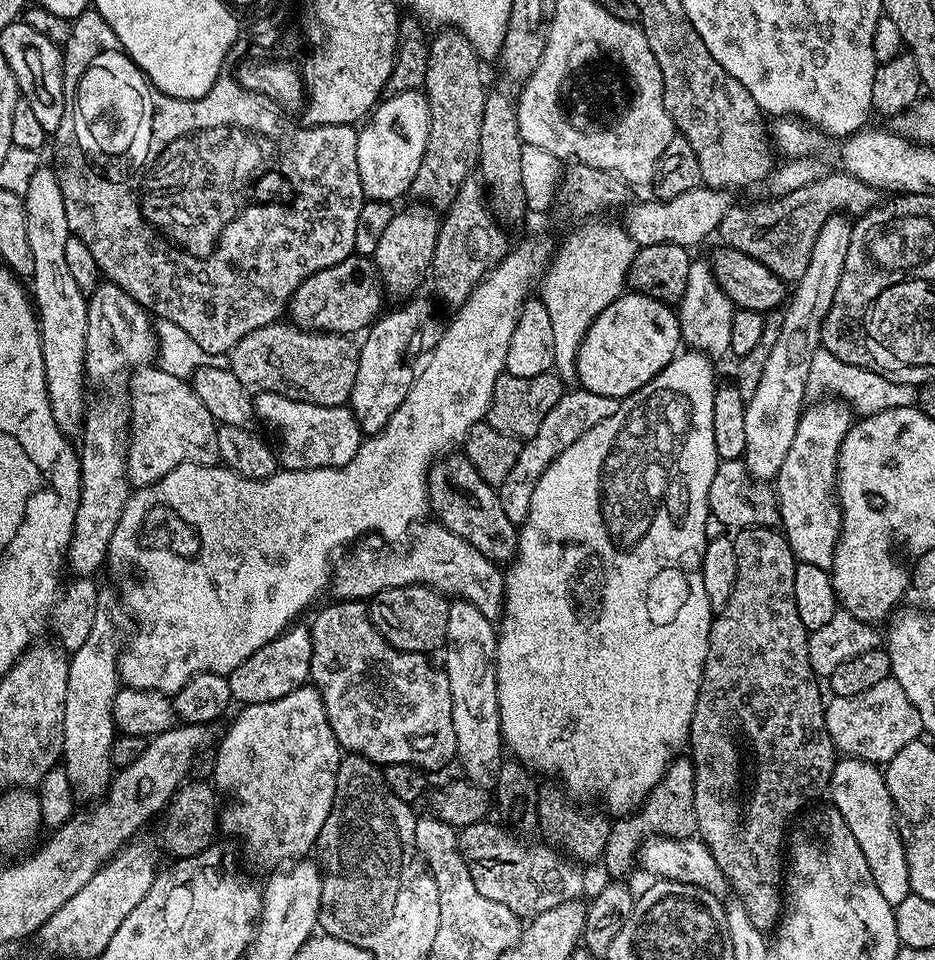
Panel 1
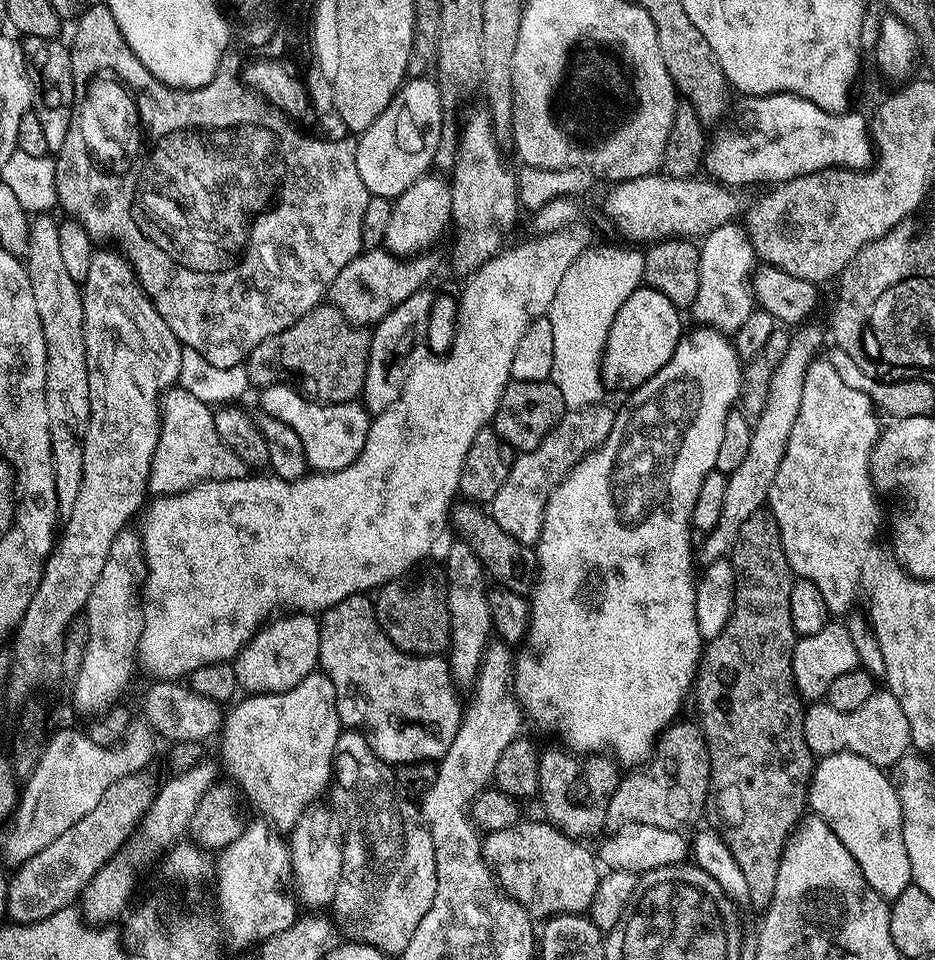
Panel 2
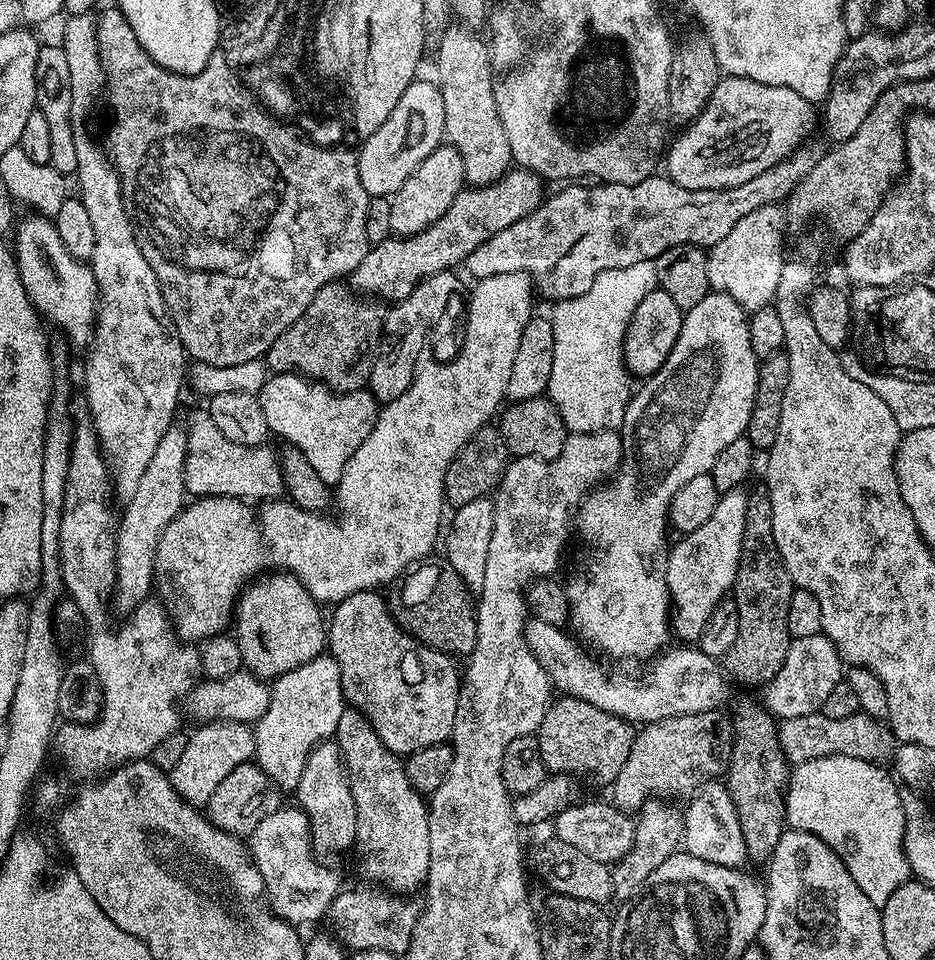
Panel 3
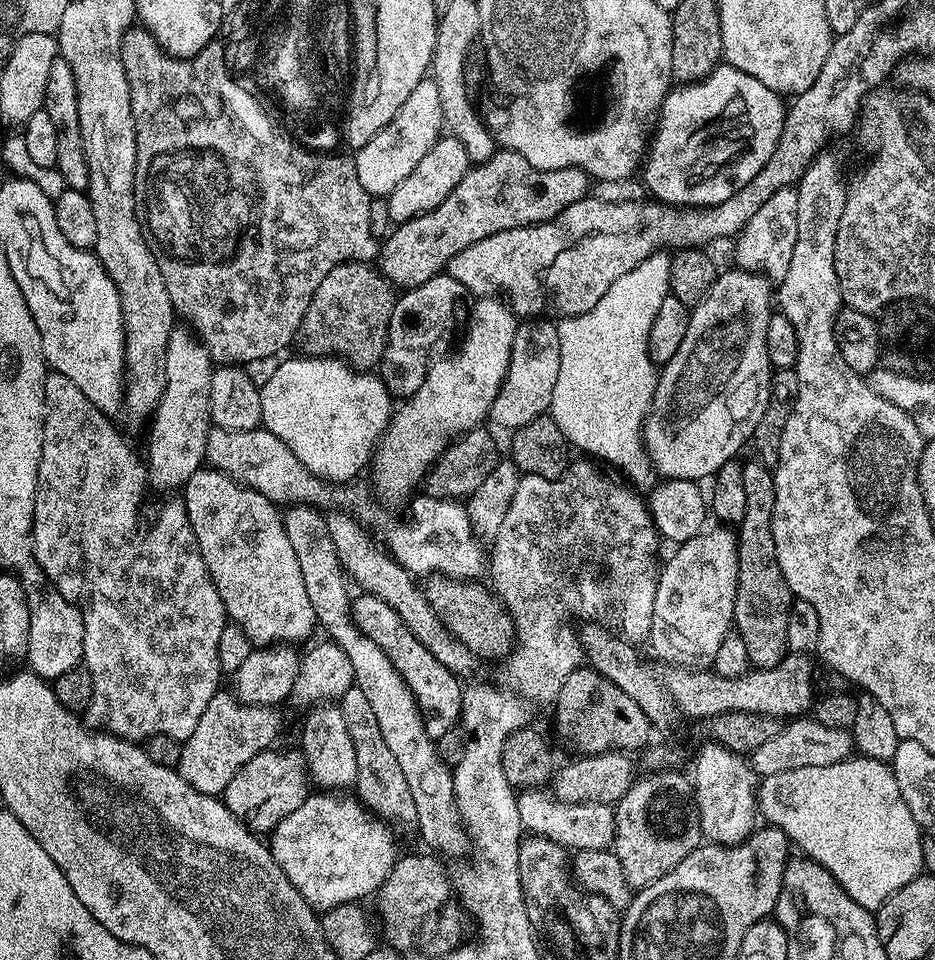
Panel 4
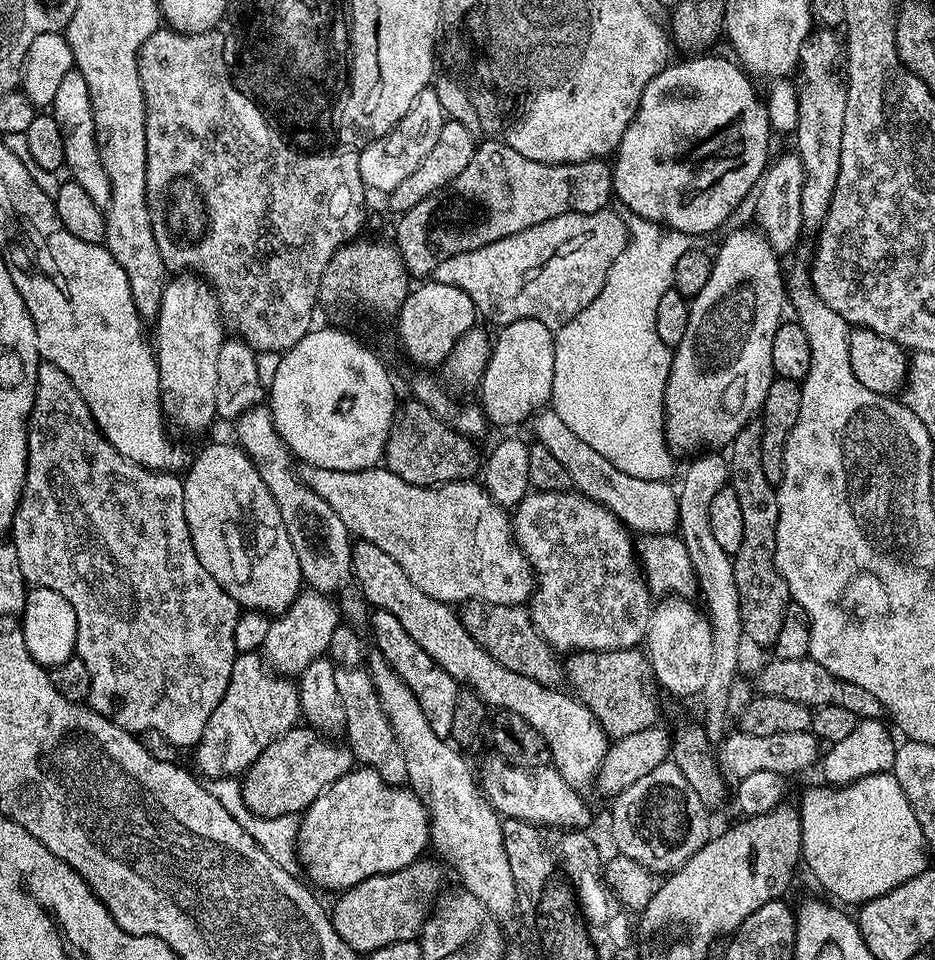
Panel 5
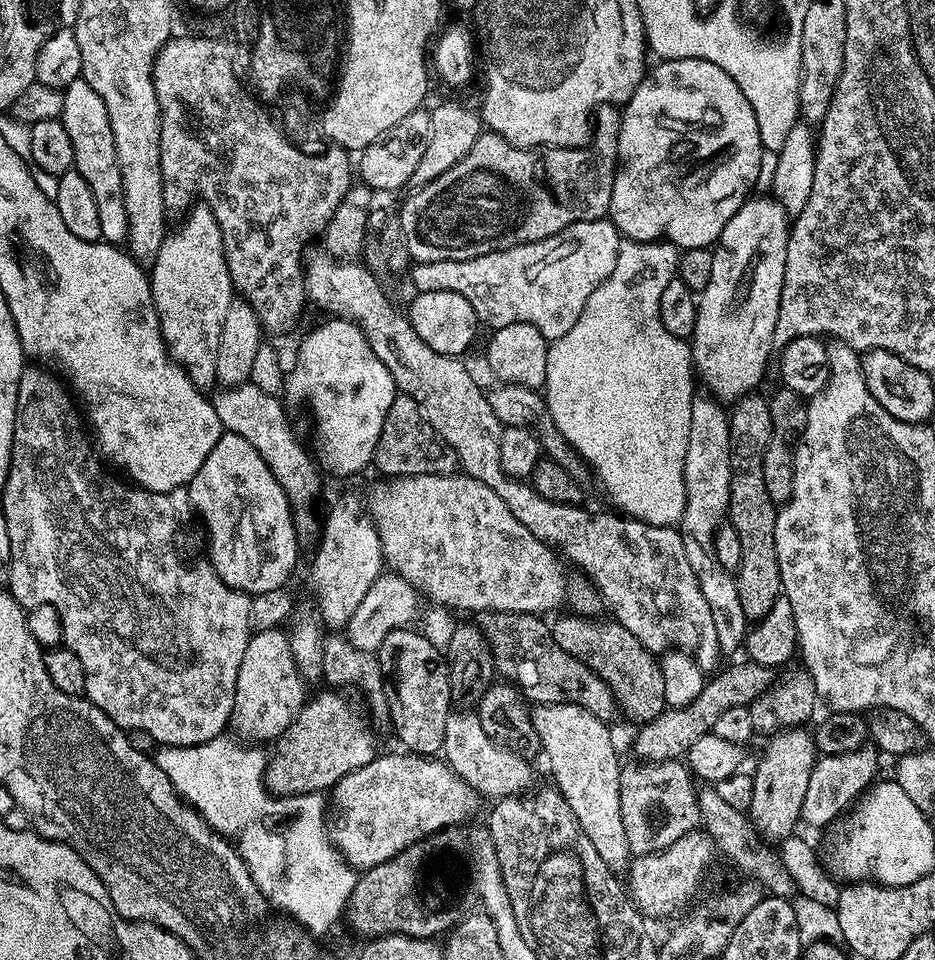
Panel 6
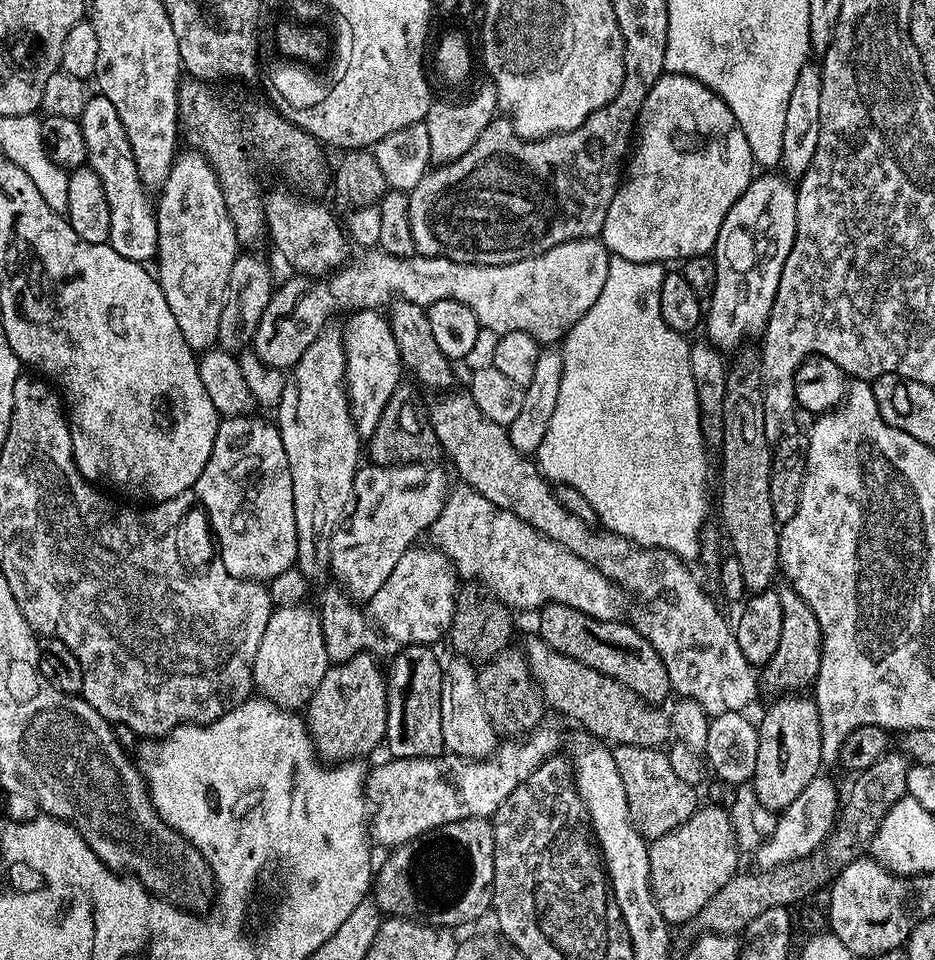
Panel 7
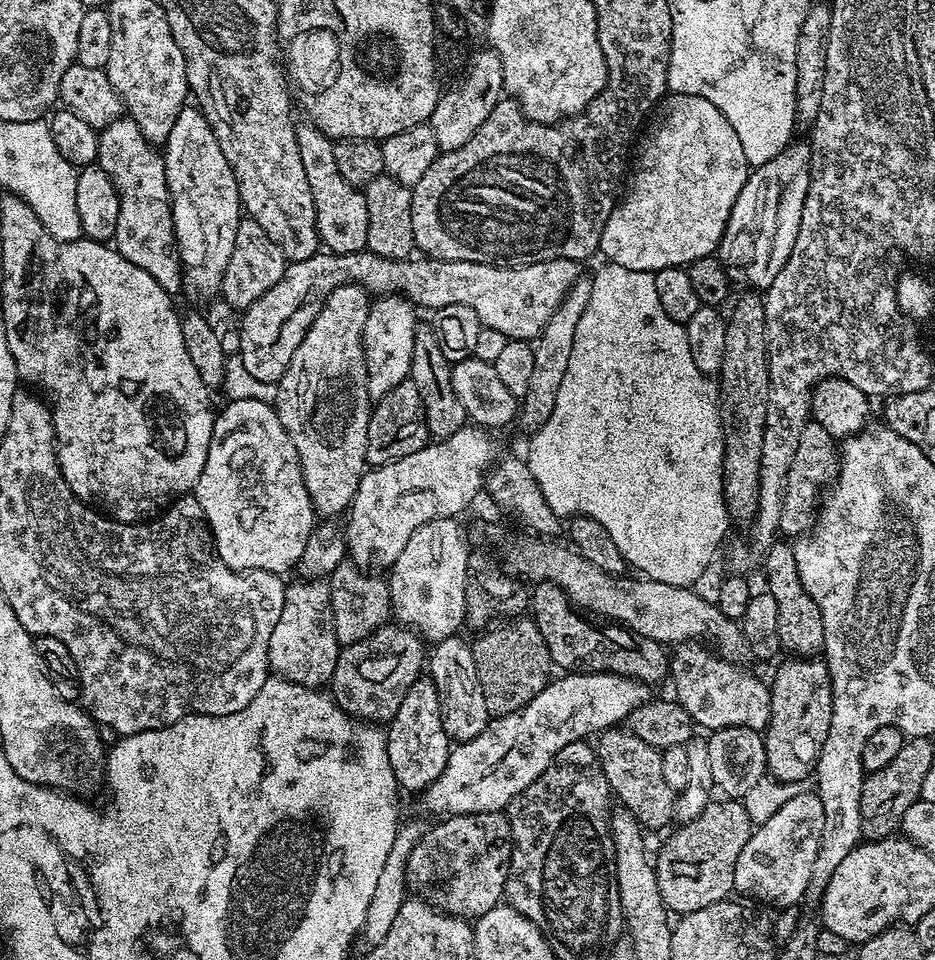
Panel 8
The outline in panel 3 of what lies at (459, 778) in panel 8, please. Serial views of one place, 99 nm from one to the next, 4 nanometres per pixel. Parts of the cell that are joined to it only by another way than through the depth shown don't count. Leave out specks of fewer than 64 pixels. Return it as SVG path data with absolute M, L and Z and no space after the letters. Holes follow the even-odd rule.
M281 806L274 814L266 814L247 837L246 847L252 864L262 874L273 913L288 924L301 926L325 919L330 902L342 891L342 884L338 869L316 860L308 815L298 806L291 807Z

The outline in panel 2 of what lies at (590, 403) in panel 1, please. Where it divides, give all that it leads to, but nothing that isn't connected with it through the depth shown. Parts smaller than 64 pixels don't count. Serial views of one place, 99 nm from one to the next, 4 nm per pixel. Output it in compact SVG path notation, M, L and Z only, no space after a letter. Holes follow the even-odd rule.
M604 402L587 404L585 408L565 411L558 426L554 426L550 434L546 434L539 446L529 452L521 452L513 459L510 474L506 474L506 482L502 482L498 494L494 494L490 502L490 515L502 530L506 530L506 534L510 534L510 538L529 546L535 545L539 540L542 518L550 494L583 456L606 442L614 426L616 412L606 405Z

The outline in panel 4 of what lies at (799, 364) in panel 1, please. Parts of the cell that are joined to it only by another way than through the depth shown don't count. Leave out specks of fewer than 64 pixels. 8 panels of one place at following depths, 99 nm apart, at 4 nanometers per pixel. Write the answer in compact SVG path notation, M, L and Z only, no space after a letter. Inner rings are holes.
M728 526L709 527L700 535L690 538L685 544L679 545L675 549L676 553L669 558L668 561L663 561L662 567L659 569L656 578L656 593L654 594L654 618L650 626L650 634L648 635L647 643L652 644L652 652L660 660L665 660L668 664L676 664L680 670L708 670L711 669L714 662L714 654L718 654L718 646L722 646L722 638L726 638L730 629L733 627L734 621L734 602L736 601L736 583L738 582L738 550L736 549L736 532Z

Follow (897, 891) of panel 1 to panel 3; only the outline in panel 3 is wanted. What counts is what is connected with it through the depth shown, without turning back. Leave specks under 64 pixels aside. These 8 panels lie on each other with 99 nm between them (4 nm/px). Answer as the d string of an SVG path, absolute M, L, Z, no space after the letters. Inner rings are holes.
M845 756L814 758L810 762L802 762L791 769L788 779L788 791L784 794L784 814L787 827L797 828L802 832L820 836L826 846L833 848L840 855L846 870L850 870L850 878L854 878L854 882L858 884L858 890L862 890L862 894L866 894L866 898L870 898L870 902L874 902L878 906L883 906L886 898L890 898L890 894L894 894L894 890L898 890L898 886L902 886L910 878L908 859L904 853L904 801L902 792L897 781L891 775L888 777L882 769L883 767L880 764L871 764L862 758L846 758Z

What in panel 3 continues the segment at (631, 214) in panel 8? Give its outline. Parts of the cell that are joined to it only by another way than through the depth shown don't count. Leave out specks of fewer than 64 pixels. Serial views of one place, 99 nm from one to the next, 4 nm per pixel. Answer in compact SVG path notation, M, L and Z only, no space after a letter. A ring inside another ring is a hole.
M725 75L710 94L702 114L673 144L671 141L667 145L666 175L678 186L686 186L686 190L722 190L742 186L742 182L750 182L750 178L762 174L762 170L770 170L770 166L782 162L807 141L804 139L818 124L817 109L815 112L812 108L815 108L813 101L802 98L802 94L794 94L794 90L786 90L786 86L766 86L750 78Z

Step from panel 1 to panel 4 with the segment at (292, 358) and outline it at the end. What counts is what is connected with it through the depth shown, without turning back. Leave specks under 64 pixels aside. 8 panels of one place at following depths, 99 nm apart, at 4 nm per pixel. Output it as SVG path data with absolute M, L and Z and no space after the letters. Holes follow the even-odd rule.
M349 260L347 264L334 266L326 278L322 278L318 290L310 298L310 306L300 323L298 333L299 351L305 356L334 356L358 372L375 369L384 359L390 314L394 314L394 306L398 299L397 289L380 273L379 267L368 262Z

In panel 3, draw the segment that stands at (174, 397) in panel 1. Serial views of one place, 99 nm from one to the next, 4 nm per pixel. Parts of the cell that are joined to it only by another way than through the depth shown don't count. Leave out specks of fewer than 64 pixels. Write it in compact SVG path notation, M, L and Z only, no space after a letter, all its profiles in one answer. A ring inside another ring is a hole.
M200 410L186 423L188 434L188 457L184 463L184 491L189 497L232 496L245 502L267 502L285 495L284 479L280 469L280 458L277 449L272 446L238 446L238 442L230 442L218 426L214 426L214 418L210 418L207 410Z

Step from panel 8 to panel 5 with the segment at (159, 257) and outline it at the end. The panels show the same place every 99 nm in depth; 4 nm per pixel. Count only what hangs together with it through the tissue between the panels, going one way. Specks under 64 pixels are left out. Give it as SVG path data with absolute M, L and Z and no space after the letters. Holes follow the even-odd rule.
M73 70L66 74L66 78L62 78L62 82L58 85L58 91L54 93L54 102L50 105L50 115L58 122L58 130L62 130L64 168L68 172L67 175L76 180L78 186L82 186L82 190L86 190L86 194L90 194L94 206L107 209L112 187L110 186L110 178L106 178L106 166L102 166L102 154L96 141L96 123L92 113L90 90L86 90L86 78L82 78L80 72Z

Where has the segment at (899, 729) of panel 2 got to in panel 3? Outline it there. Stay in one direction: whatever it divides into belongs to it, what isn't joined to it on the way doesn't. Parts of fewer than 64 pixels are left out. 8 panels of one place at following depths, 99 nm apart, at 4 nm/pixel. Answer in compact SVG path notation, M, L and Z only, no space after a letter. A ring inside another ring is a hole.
M819 711L814 714L802 714L802 718L790 718L779 725L780 748L789 765L810 762L814 758L827 756L845 756L862 758L871 764L891 761L894 756L894 737L887 723L873 720L872 717L857 714L850 718L826 718Z

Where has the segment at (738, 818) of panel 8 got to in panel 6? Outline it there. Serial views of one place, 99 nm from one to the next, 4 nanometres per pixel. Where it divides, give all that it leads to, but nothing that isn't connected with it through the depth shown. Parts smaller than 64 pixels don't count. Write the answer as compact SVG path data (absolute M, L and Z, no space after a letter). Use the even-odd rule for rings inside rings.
M691 832L666 850L635 857L629 863L626 873L626 891L641 916L649 921L664 920L675 912L683 913L693 903L691 900L695 898L712 859L717 859L717 856L716 843L709 838L707 832Z

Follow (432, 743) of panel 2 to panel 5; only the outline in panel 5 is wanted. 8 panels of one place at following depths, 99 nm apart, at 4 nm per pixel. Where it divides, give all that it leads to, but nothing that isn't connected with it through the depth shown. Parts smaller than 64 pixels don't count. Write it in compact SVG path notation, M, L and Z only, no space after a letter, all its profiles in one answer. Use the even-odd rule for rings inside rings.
M373 611L370 616L371 624L372 636L376 639L375 651L384 655L386 662L396 671L396 675L408 683L414 698L422 706L422 714L426 716L426 722L430 724L434 734L441 738L451 737L454 726L454 702L458 691L456 679L446 674L446 670L442 670L442 666L438 666L438 662L434 662L434 658L430 658L430 654L426 654L426 650L422 650L422 646L418 646L418 642L414 642L410 634L406 634L402 622L398 622L394 614Z

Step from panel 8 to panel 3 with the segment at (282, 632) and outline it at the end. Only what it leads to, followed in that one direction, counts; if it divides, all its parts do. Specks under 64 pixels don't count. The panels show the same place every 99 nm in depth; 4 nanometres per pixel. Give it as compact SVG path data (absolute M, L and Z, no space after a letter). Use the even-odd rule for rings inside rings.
M218 720L215 722L204 722L200 728L184 744L184 749L180 752L180 757L173 762L170 767L170 779L174 790L180 795L180 799L193 806L207 805L210 794L214 794L214 789L224 781L226 774L234 770L234 766L242 766L249 763L256 755L256 733L247 724L235 724L229 720Z

